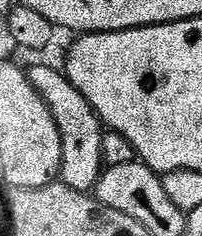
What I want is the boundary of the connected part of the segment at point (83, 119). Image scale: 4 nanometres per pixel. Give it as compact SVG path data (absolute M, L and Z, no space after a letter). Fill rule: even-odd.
M35 64L29 68L29 75L31 85L53 114L57 122L57 130L61 134L61 166L58 179L75 191L90 193L105 169L101 150L105 131L103 121L99 119L93 106L85 102L85 94L81 94L81 90L77 90L77 86L69 82L66 71L59 69L58 72L51 64Z

